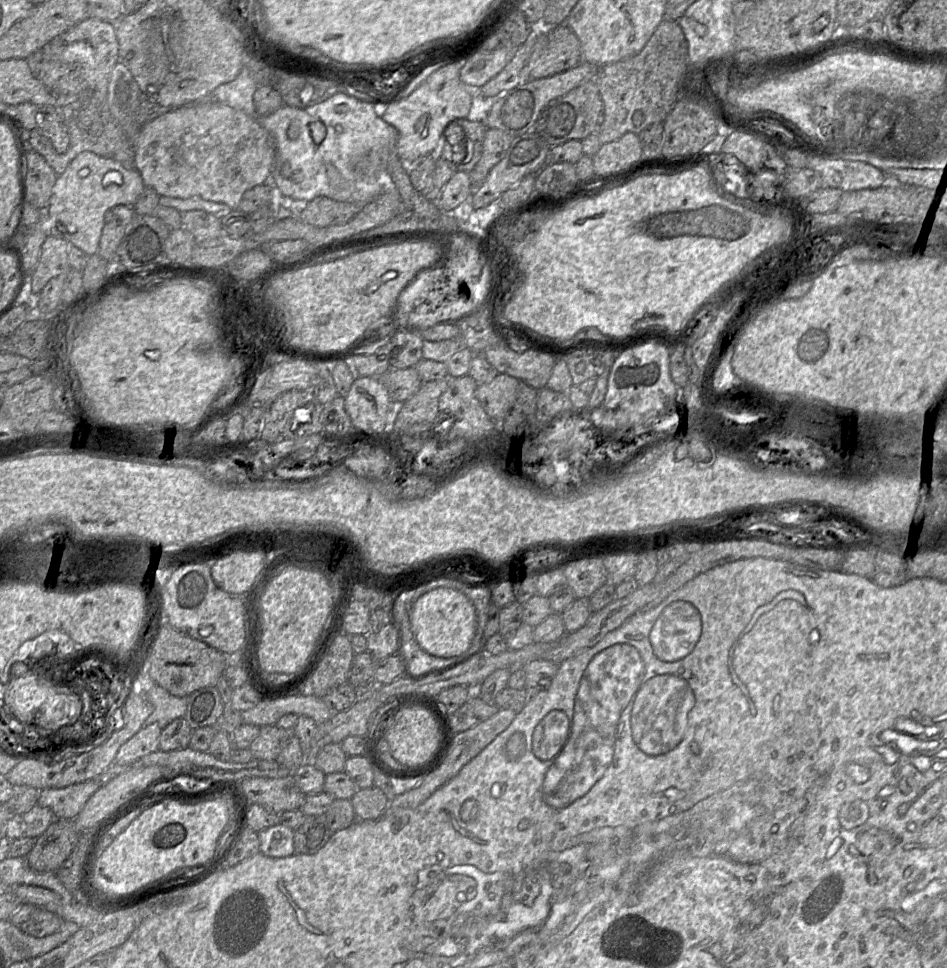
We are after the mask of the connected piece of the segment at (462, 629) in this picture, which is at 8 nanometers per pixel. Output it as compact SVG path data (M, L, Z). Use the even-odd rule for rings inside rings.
M438 587L420 596L411 608L411 631L419 646L435 657L463 655L476 631L476 611L470 599L460 591Z

